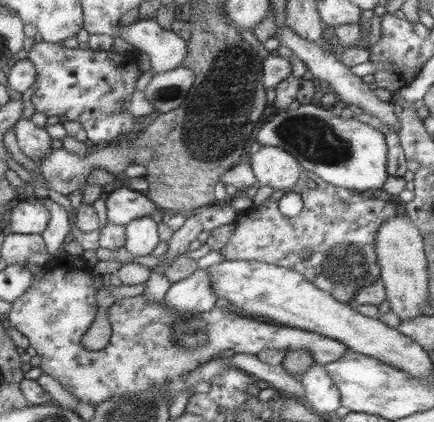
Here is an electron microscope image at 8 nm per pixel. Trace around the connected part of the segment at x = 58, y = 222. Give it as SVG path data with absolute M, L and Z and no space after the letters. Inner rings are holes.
M46 198L44 207L50 213L50 220L48 220L48 224L46 224L46 228L44 228L40 236L44 240L48 254L54 255L56 250L62 247L66 234L70 231L70 221L66 209L58 203Z

